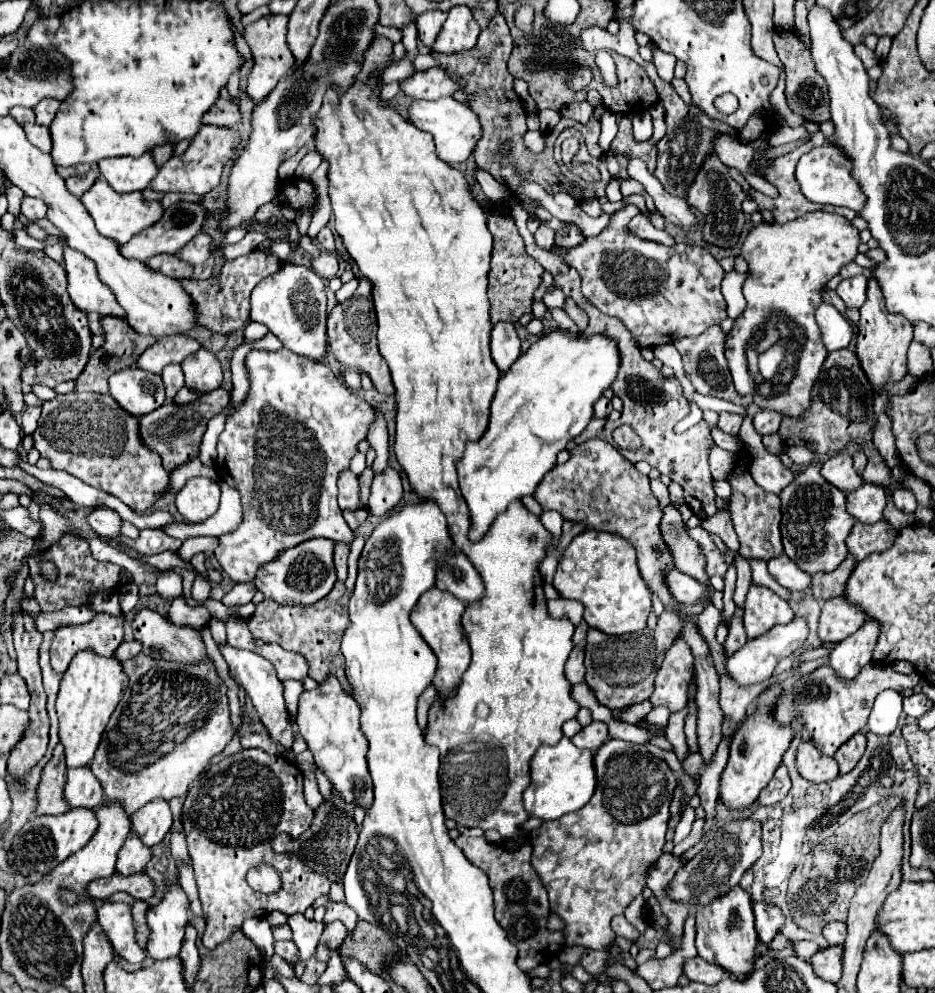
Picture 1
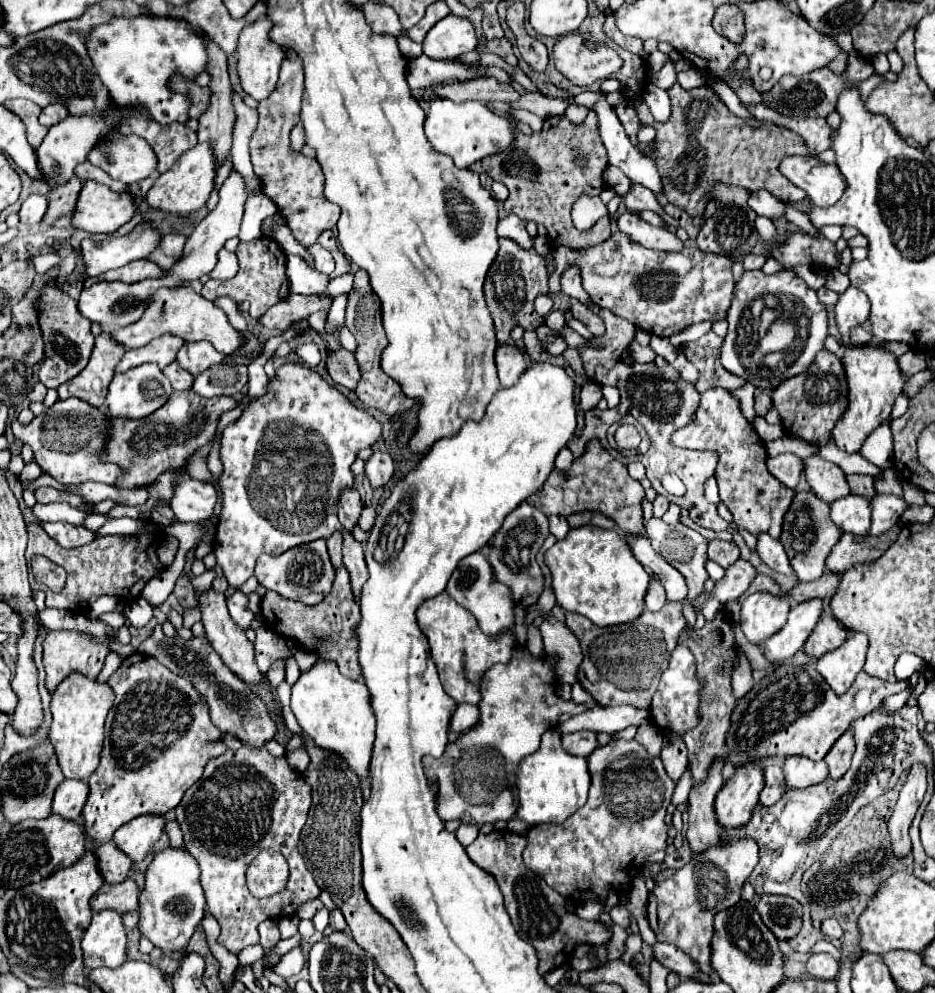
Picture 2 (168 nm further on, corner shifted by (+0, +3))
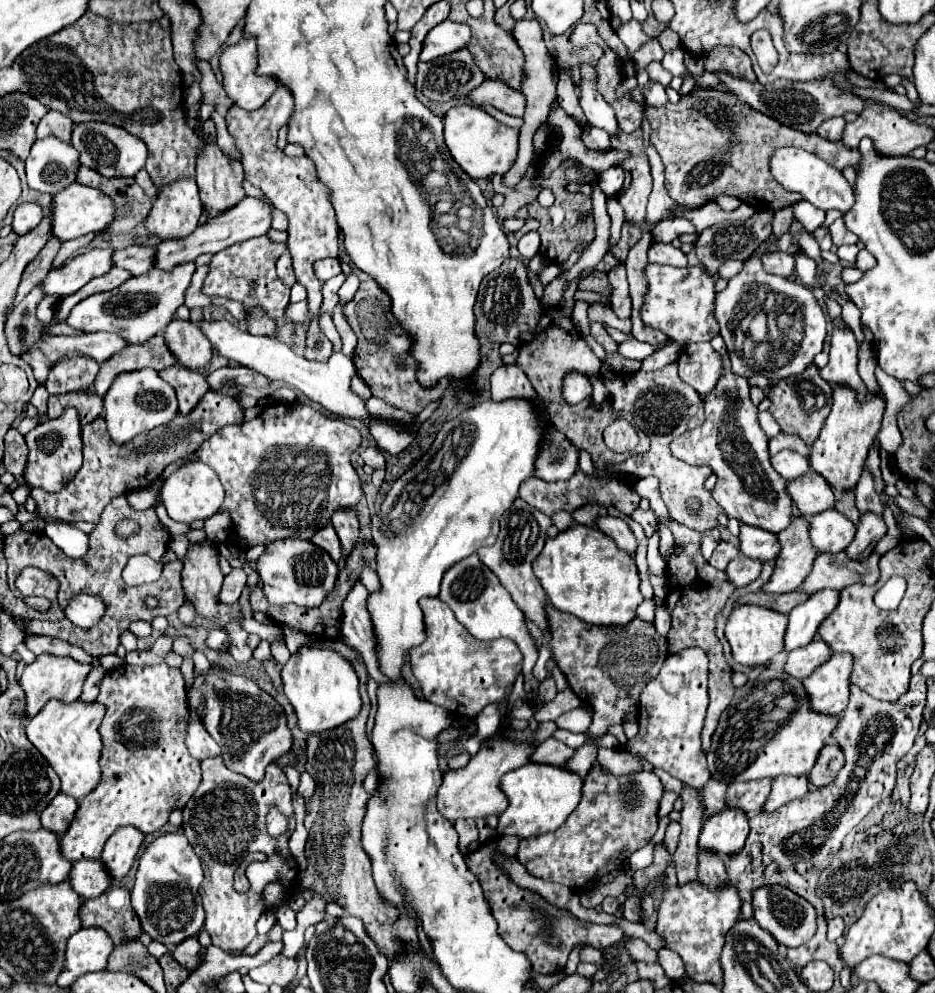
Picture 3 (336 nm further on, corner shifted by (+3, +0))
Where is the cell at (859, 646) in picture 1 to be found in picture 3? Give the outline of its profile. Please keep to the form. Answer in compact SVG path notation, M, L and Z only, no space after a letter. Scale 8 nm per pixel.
M835 652L823 666L819 666L811 676L807 676L803 684L811 696L811 708L815 708L817 712L825 712L825 714L841 714L849 702L851 670L853 670L853 656L847 652Z

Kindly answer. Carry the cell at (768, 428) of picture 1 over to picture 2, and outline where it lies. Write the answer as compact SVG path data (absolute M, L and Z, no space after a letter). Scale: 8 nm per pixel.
M758 393L758 395L754 397L754 409L756 409L756 415L764 417L764 415L770 411L770 407L772 407L772 399L770 399L768 393Z

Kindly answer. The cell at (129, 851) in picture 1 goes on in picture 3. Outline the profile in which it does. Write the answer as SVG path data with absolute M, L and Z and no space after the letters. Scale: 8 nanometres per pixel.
M79 860L73 864L69 882L75 892L87 900L101 896L113 884L113 878L101 860Z

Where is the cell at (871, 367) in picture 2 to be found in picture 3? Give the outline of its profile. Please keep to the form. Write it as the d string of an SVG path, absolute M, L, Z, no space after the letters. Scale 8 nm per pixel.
M831 384L831 388L833 388L833 408L829 418L825 420L825 426L821 428L819 438L811 446L809 464L815 472L823 474L823 478L831 482L835 490L847 490L847 488L855 488L863 472L869 446L877 438L887 404L881 390L867 392L865 400L859 400L855 394L855 388L849 388L845 384L835 384L835 386Z

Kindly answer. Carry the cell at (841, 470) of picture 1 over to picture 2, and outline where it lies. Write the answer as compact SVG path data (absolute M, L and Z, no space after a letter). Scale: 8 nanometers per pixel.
M818 455L808 457L804 461L804 475L810 491L826 503L850 495L850 487L846 483L846 475L842 473L842 469Z

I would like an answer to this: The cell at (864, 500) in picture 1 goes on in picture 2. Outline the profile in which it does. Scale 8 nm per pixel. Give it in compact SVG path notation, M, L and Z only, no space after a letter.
M854 495L842 497L830 505L830 521L834 521L842 533L866 535L870 529L870 501Z

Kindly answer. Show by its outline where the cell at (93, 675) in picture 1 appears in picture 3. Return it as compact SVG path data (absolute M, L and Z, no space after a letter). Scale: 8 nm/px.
M52 699L37 716L27 722L27 728L25 728L27 738L33 742L33 746L47 758L47 762L59 774L61 792L77 800L81 800L87 792L91 792L91 788L95 788L95 782L99 782L99 776L101 776L99 724L103 716L105 716L103 704L81 702L81 700L67 704L67 702Z

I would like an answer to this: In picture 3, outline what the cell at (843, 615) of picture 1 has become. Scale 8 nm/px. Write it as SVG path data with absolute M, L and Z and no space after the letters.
M813 640L805 648L799 648L795 652L789 652L785 670L791 676L799 676L801 680L807 678L815 668L819 668L823 662L827 662L831 656L831 648L821 640Z

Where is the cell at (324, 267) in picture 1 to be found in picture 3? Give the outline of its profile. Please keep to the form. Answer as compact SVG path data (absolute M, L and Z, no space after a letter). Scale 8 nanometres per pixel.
M323 258L323 260L317 260L313 268L319 280L329 280L341 272L341 262L337 258Z

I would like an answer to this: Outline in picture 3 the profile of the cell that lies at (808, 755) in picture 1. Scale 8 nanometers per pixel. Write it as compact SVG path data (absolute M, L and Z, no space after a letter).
M779 776L773 780L773 788L767 798L765 810L771 812L789 800L801 798L801 796L805 796L805 792L809 788L811 788L811 782L807 776Z

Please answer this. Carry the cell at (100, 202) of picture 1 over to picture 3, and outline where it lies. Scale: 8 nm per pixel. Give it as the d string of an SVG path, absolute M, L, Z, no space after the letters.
M73 182L63 192L53 196L53 234L63 242L87 234L101 234L111 226L113 220L115 220L115 204L109 196L105 196L97 188Z

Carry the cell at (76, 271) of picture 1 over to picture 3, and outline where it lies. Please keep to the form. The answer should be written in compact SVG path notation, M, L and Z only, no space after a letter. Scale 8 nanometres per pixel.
M195 262L179 264L169 272L153 268L147 274L133 276L131 280L127 280L127 284L121 284L119 288L93 294L81 300L71 310L65 322L71 328L83 330L83 332L115 332L131 344L141 344L151 336L155 336L157 332L165 330L165 326L173 320L175 310L185 302L185 292L191 284L193 272L195 272Z

